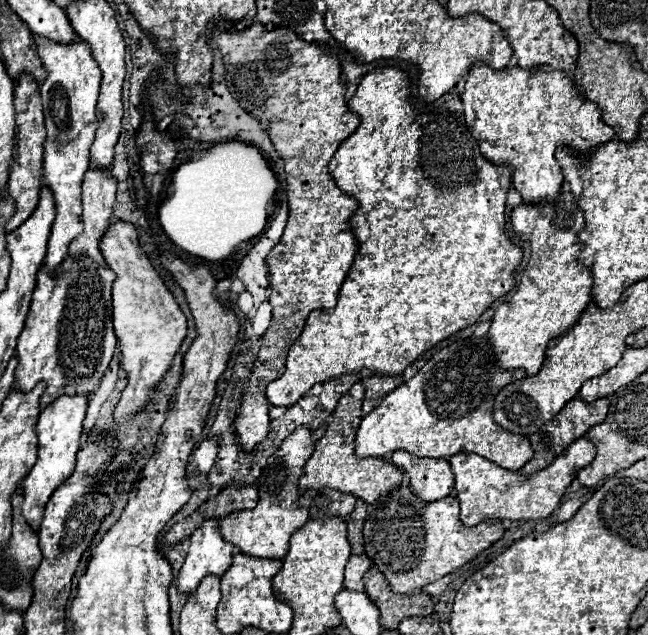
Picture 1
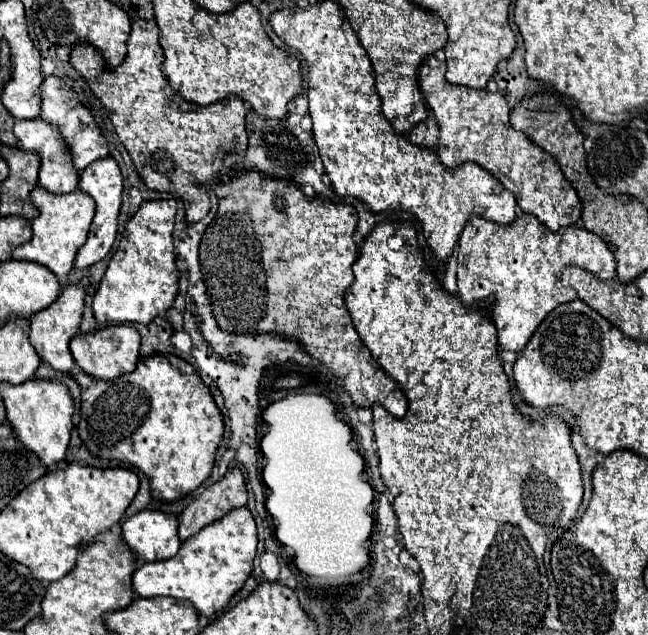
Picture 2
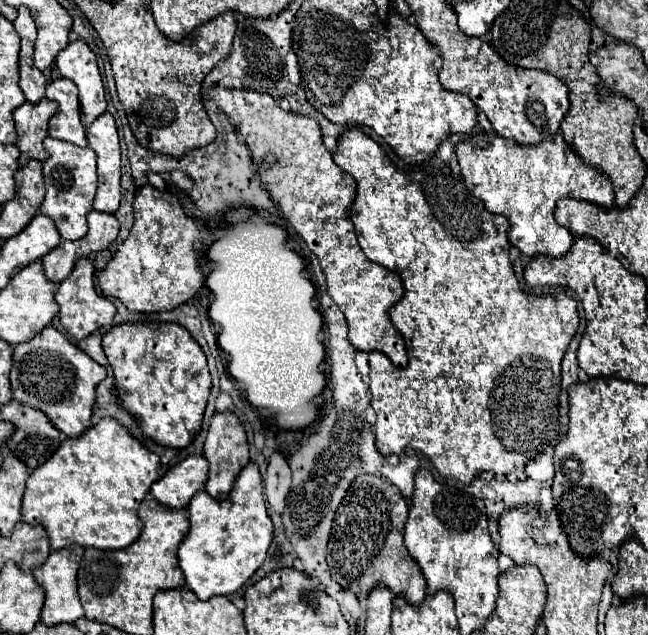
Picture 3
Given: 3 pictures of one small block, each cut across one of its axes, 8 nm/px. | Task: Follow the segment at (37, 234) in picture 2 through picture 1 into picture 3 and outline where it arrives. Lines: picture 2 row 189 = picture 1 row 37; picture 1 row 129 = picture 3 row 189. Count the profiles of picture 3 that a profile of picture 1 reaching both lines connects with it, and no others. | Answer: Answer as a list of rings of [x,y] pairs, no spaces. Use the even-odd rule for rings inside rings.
[[[46,138],[44,148],[50,154],[44,162],[44,182],[46,182],[46,198],[40,206],[40,212],[54,220],[58,232],[66,240],[78,240],[88,232],[86,216],[92,210],[92,200],[98,188],[96,176],[96,156],[90,148],[80,148],[70,142],[62,142],[56,138]]]

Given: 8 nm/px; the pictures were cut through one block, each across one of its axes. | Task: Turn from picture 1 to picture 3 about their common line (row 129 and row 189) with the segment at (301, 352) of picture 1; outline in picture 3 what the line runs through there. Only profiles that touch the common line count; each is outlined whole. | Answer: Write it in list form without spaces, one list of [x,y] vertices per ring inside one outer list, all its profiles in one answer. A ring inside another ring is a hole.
[[[350,130],[340,136],[338,140],[338,150],[334,152],[334,162],[350,174],[356,184],[358,184],[358,194],[352,204],[352,222],[356,228],[356,238],[360,248],[364,250],[366,258],[372,262],[386,266],[392,272],[398,272],[402,286],[404,286],[404,296],[402,300],[390,310],[390,320],[392,324],[404,334],[404,342],[408,344],[408,366],[406,368],[396,368],[388,358],[380,352],[370,354],[370,392],[372,392],[372,408],[378,416],[374,424],[374,434],[376,434],[376,448],[382,456],[400,456],[408,446],[422,452],[434,468],[440,472],[444,478],[454,478],[462,484],[472,482],[472,474],[482,474],[482,472],[492,472],[494,476],[508,476],[512,472],[518,474],[518,480],[526,480],[524,466],[526,462],[534,460],[540,452],[544,452],[548,446],[554,446],[560,438],[560,412],[558,412],[558,396],[560,396],[560,364],[562,358],[568,350],[568,344],[572,336],[578,330],[578,312],[576,312],[576,300],[564,292],[552,292],[552,294],[524,294],[518,286],[518,280],[514,276],[512,264],[508,260],[508,250],[510,242],[506,238],[508,232],[508,220],[498,214],[490,214],[482,200],[474,198],[460,176],[454,176],[448,166],[436,168],[432,164],[422,164],[420,168],[414,168],[412,172],[398,172],[394,164],[386,158],[384,150],[380,144],[376,144],[372,138],[368,138],[360,130]]]

